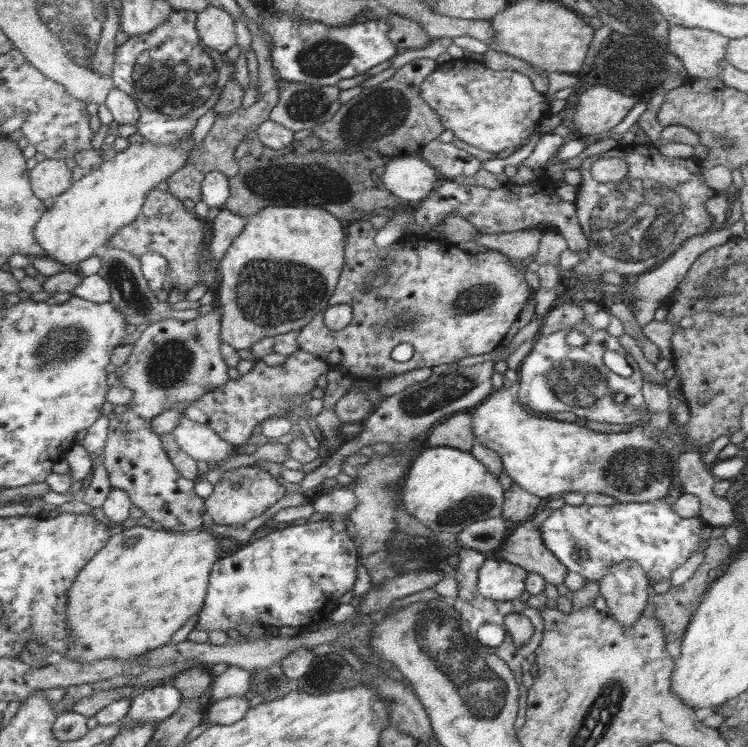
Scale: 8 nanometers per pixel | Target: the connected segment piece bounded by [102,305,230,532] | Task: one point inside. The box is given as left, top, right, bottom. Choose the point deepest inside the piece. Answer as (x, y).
(173, 361)

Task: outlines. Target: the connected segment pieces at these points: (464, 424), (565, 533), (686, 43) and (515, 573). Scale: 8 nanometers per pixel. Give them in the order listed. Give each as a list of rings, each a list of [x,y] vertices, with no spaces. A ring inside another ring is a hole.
[[[469,412],[456,413],[434,425],[427,433],[429,447],[454,447],[466,452],[472,450],[475,439]]]
[[[675,476],[668,495],[654,503],[620,502],[609,506],[566,504],[554,509],[540,525],[544,545],[568,570],[578,572],[587,580],[599,581],[614,564],[632,560],[644,570],[651,589],[654,582],[669,580],[674,570],[684,566],[694,552],[705,552],[708,546],[700,535],[707,525],[703,518],[682,518],[671,509],[681,493],[680,486]]]
[[[670,25],[669,49],[687,70],[701,80],[720,79],[722,59],[726,56],[729,38],[700,27]]]
[[[498,557],[486,558],[478,571],[478,592],[491,601],[518,599],[525,591],[525,571],[521,566]]]

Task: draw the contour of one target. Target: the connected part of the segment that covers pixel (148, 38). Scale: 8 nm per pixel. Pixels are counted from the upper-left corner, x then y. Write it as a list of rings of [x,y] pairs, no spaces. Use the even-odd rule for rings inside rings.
[[[174,9],[168,22],[160,24],[152,32],[130,36],[114,49],[112,85],[136,101],[139,107],[139,120],[135,124],[137,133],[155,145],[178,143],[178,139],[184,139],[186,133],[192,132],[197,120],[218,102],[224,85],[233,74],[234,62],[228,60],[225,53],[220,54],[202,42],[196,32],[196,17],[196,12]]]

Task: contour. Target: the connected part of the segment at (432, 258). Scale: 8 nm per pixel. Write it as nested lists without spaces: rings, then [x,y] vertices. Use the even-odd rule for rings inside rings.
[[[368,220],[353,222],[346,225],[344,230],[346,230],[347,234],[347,238],[345,240],[345,264],[338,280],[338,288],[334,290],[332,296],[330,296],[330,300],[328,300],[328,308],[334,304],[350,304],[354,311],[352,320],[346,328],[342,328],[342,330],[336,330],[336,332],[334,332],[326,328],[322,317],[315,317],[309,324],[306,324],[306,326],[298,332],[297,344],[300,350],[304,350],[304,352],[317,356],[319,359],[325,361],[330,369],[336,370],[336,372],[340,372],[340,374],[344,374],[344,376],[351,380],[358,380],[358,382],[370,382],[370,384],[376,384],[378,386],[379,383],[388,380],[389,378],[394,378],[398,376],[398,374],[402,374],[410,370],[416,370],[416,368],[424,368],[425,366],[426,368],[432,368],[433,366],[440,366],[440,364],[451,365],[458,360],[462,360],[462,358],[468,358],[468,356],[488,354],[500,346],[500,343],[503,341],[506,334],[508,334],[512,324],[518,320],[518,316],[520,316],[520,312],[522,312],[522,308],[524,304],[526,304],[528,297],[533,296],[534,294],[524,279],[524,272],[515,268],[508,257],[504,254],[498,253],[497,251],[488,249],[488,251],[484,252],[482,255],[466,254],[466,252],[460,250],[457,245],[450,243],[447,240],[440,242],[431,241],[426,233],[424,233],[423,236],[401,237],[396,243],[392,243],[390,246],[382,248],[378,247],[378,245],[374,243],[374,237],[377,234],[377,230],[371,226]],[[378,273],[380,275],[388,276],[386,276],[384,283],[380,283],[380,286],[372,287],[370,282],[372,282],[372,278],[374,278]],[[402,343],[412,344],[414,347],[414,353],[410,360],[406,362],[397,362],[390,357],[390,353],[395,346]]]

